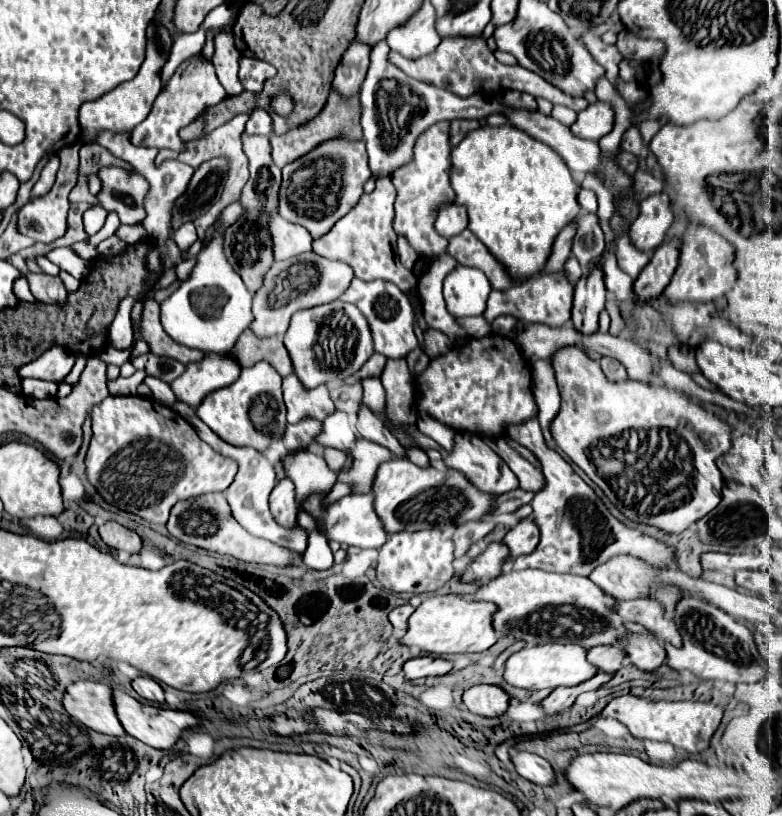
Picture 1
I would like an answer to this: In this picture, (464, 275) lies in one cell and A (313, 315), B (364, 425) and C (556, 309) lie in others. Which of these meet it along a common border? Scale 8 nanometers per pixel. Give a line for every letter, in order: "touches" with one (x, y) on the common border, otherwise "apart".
A: apart
B: apart
C: touches (486, 302)

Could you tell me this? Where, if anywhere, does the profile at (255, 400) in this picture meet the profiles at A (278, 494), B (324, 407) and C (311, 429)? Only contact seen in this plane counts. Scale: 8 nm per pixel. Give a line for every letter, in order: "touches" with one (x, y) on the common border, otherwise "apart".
A: apart
B: touches (283, 400)
C: touches (284, 432)

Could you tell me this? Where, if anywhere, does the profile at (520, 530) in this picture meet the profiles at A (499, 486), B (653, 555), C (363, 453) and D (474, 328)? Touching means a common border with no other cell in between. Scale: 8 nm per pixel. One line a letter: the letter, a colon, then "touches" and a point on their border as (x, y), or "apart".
A: apart
B: touches (537, 541)
C: apart
D: apart

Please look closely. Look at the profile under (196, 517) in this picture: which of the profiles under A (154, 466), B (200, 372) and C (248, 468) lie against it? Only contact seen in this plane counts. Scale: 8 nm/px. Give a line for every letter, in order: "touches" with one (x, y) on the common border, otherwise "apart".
A: touches (189, 498)
B: apart
C: touches (252, 534)

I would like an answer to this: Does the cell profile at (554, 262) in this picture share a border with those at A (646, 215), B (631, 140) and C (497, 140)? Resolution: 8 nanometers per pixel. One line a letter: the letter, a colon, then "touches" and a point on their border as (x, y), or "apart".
A: apart
B: apart
C: touches (553, 243)

